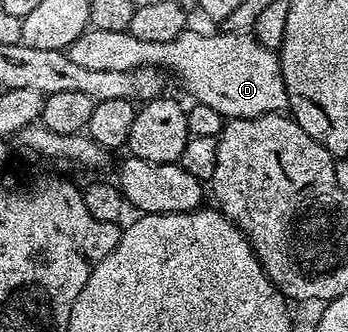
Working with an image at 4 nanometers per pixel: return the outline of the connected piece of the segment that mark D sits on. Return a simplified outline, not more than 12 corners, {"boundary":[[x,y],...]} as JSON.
{"boundary":[[88,29],[84,69],[175,71],[224,120],[288,110],[279,56],[247,31],[137,41]]}

